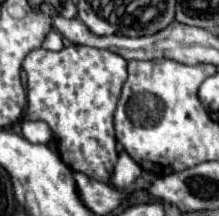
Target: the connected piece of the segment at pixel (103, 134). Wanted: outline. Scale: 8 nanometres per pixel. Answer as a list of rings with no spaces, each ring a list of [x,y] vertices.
[[[70,45],[62,51],[34,49],[26,55],[22,67],[28,75],[26,117],[42,119],[54,131],[56,151],[72,169],[92,179],[108,181],[116,165],[114,109],[126,81],[128,61],[110,49]]]

